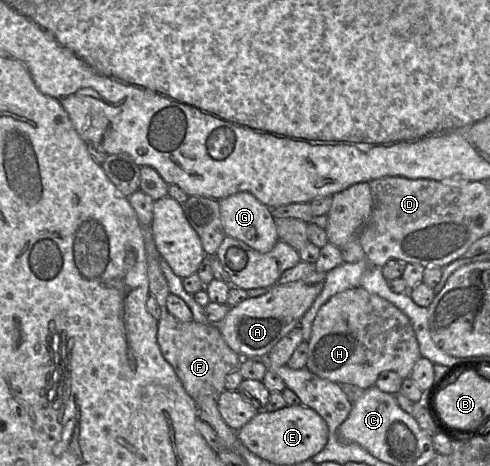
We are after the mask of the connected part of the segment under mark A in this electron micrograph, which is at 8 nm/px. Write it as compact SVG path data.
M314 271L305 278L287 284L275 284L269 291L255 298L247 298L235 307L229 309L226 316L218 323L217 328L226 344L242 359L265 358L269 351L288 334L299 326L300 320L312 306L316 297L323 289L326 273Z

